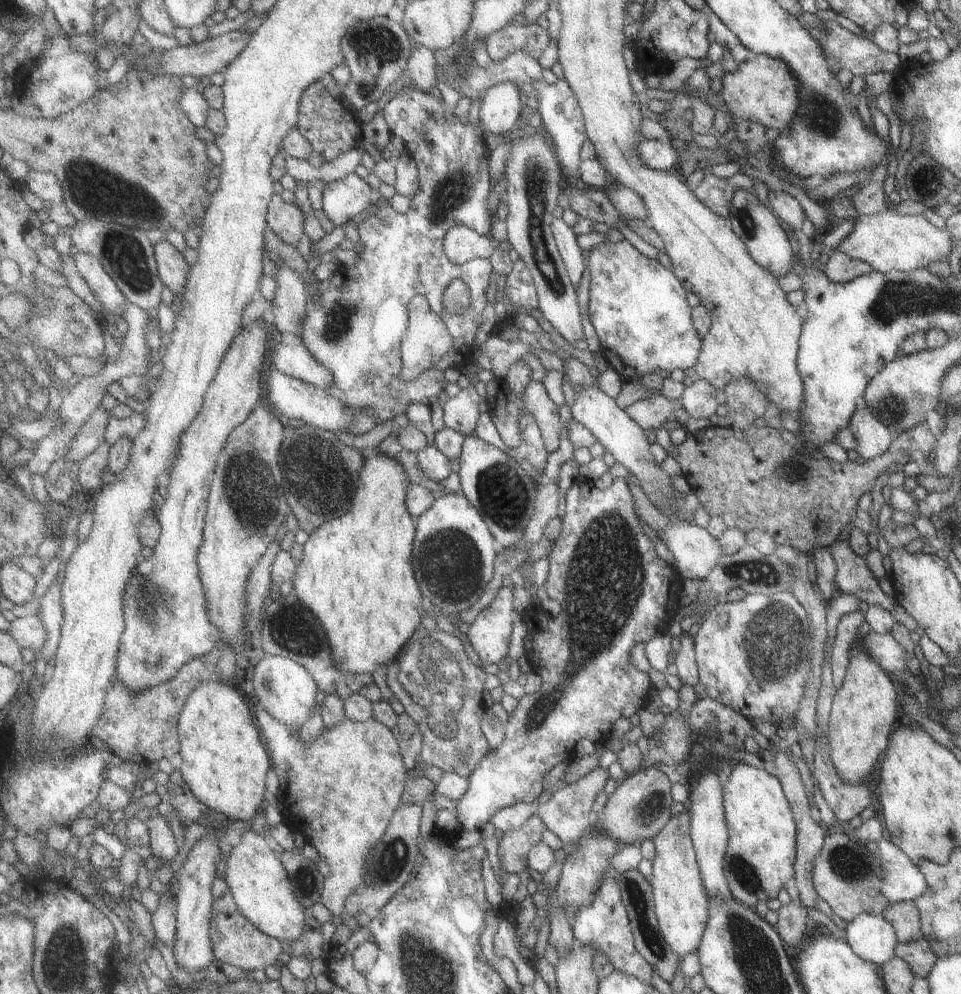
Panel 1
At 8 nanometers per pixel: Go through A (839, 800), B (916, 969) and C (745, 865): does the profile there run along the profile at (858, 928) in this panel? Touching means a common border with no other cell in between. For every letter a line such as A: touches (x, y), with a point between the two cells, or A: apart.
A: apart
B: touches (893, 949)
C: apart

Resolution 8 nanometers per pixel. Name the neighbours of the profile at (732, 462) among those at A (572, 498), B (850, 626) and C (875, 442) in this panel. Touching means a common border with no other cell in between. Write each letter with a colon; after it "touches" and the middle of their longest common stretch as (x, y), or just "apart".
A: apart
B: apart
C: touches (877, 455)

